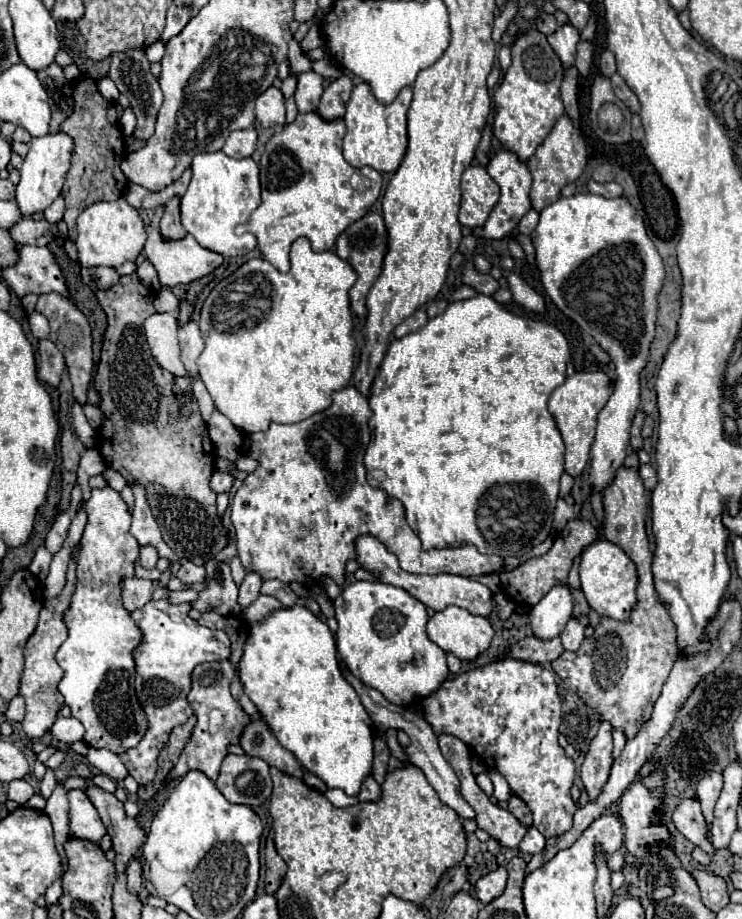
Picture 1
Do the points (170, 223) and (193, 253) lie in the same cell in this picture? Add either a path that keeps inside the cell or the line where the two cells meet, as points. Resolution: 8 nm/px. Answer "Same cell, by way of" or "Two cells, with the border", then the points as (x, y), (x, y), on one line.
Two cells, with the border (160, 227), (160, 231), (163, 235), (163, 238), (166, 238), (167, 240), (180, 240), (181, 238), (184, 238), (188, 233)

